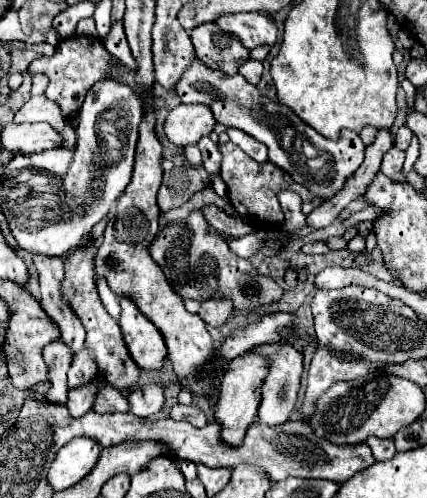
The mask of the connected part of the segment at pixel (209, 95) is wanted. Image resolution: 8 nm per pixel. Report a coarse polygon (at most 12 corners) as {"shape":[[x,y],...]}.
{"shape":[[193,61],[177,97],[269,149],[269,161],[331,199],[363,163],[345,131],[325,139],[243,75]]}

